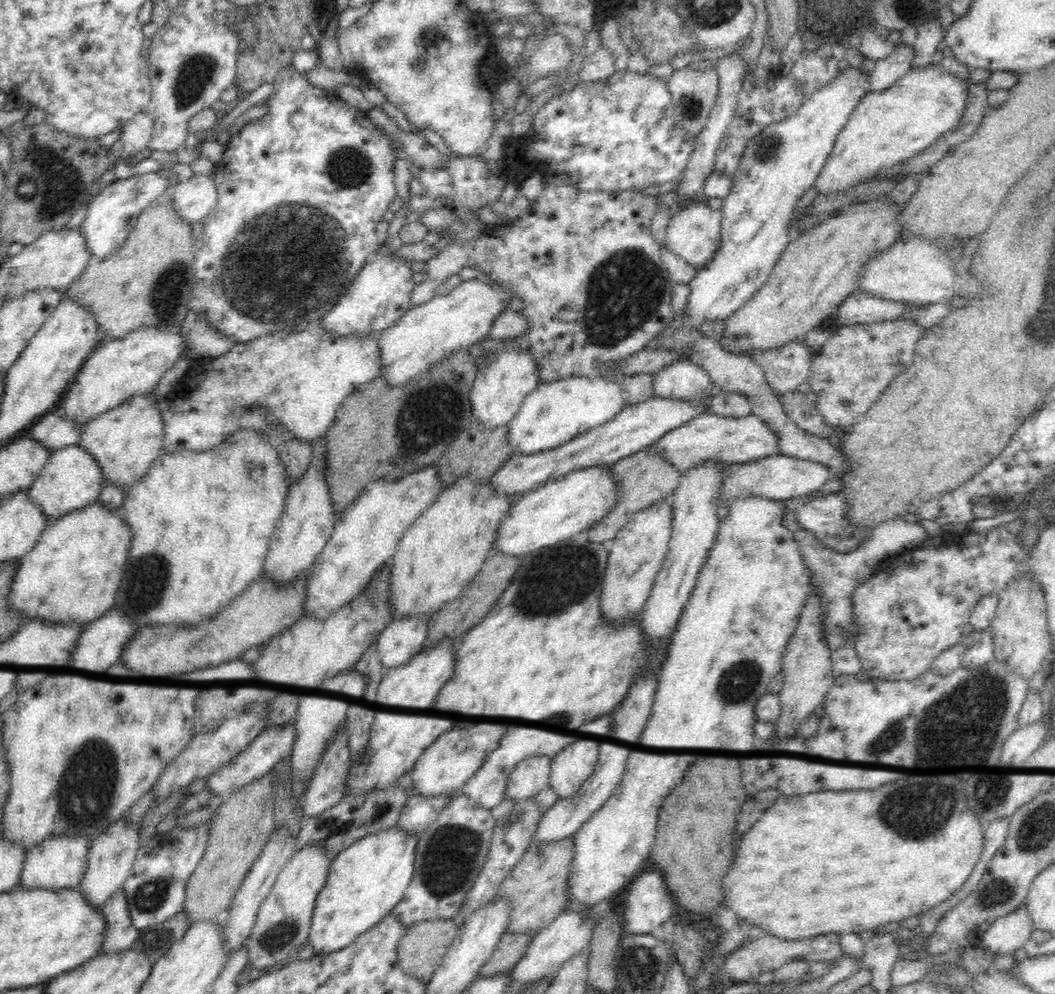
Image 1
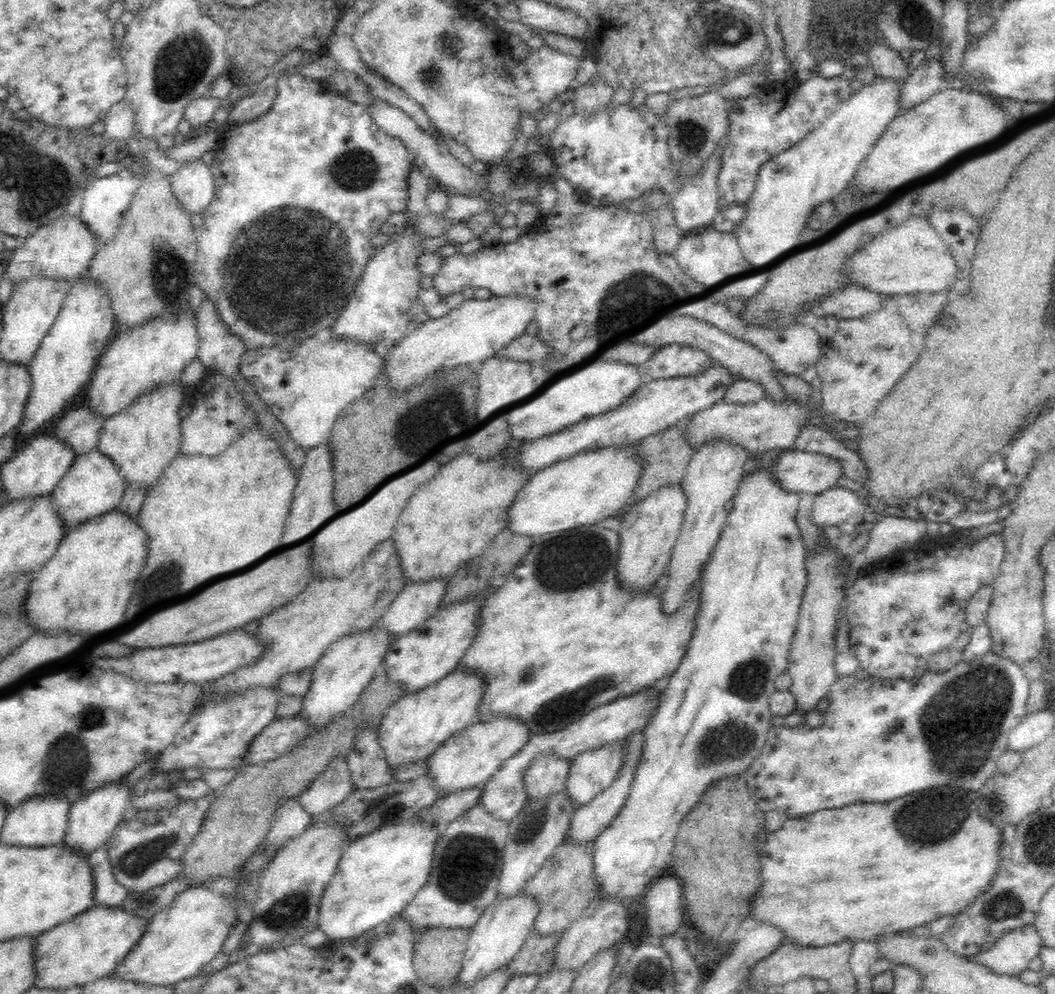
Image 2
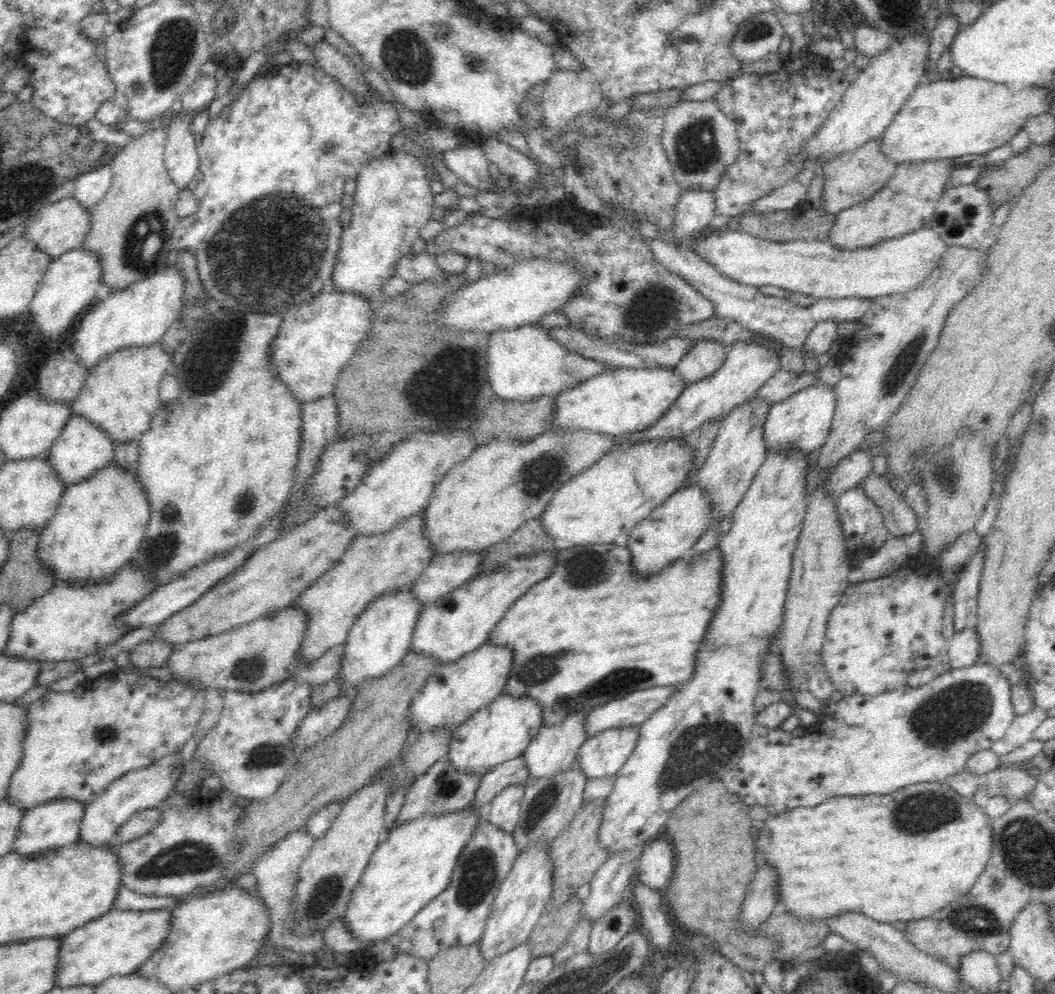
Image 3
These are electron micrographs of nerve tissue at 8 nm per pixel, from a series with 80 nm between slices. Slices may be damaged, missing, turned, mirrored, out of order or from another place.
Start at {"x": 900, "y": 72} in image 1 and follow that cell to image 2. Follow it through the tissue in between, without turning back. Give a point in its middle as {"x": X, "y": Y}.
{"x": 926, "y": 79}

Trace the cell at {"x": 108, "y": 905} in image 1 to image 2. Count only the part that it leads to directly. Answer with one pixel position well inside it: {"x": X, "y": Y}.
{"x": 109, "y": 892}

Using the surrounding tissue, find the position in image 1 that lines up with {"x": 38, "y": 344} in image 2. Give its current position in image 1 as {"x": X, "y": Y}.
{"x": 23, "y": 344}

